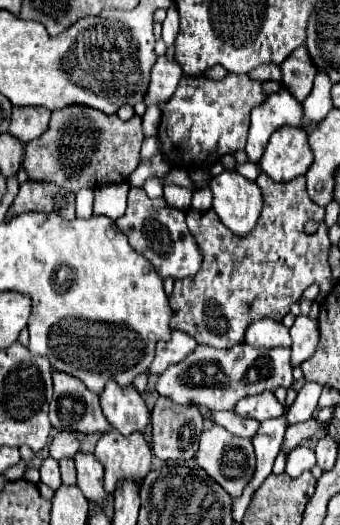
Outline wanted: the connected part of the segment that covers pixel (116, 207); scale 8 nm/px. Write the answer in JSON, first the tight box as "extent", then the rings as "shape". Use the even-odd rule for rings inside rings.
{"extent":[92,183,130,219],"shape":[[[128,183],[98,187],[94,191],[94,213],[92,215],[106,215],[110,219],[122,217],[126,209],[128,189],[130,189]]]}

